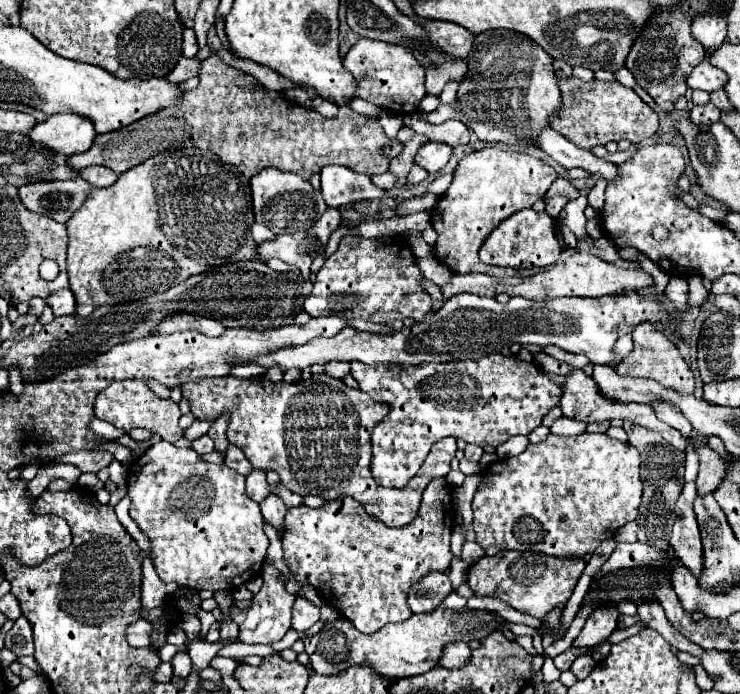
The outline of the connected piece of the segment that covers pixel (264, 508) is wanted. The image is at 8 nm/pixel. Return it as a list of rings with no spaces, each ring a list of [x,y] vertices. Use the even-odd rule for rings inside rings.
[[[269,495],[267,499],[261,501],[261,513],[263,513],[265,521],[269,521],[277,529],[277,527],[283,527],[283,517],[287,513],[287,507],[279,497]]]

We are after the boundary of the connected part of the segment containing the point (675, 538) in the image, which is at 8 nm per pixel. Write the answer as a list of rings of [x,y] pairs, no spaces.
[[[685,483],[675,505],[677,519],[673,523],[669,545],[673,547],[681,563],[699,579],[703,575],[703,545],[701,545],[701,533],[693,513],[695,497],[697,497],[695,483]]]

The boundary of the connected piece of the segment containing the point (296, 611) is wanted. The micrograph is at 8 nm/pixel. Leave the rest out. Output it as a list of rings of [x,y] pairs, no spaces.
[[[297,597],[293,605],[293,629],[305,633],[311,625],[315,625],[320,618],[320,608],[315,607],[309,599]]]

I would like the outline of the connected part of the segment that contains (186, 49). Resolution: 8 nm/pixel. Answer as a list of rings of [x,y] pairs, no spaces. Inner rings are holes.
[[[185,29],[183,31],[183,57],[195,57],[197,51],[199,51],[199,47],[197,47],[197,39],[195,39],[193,29],[191,31]]]

